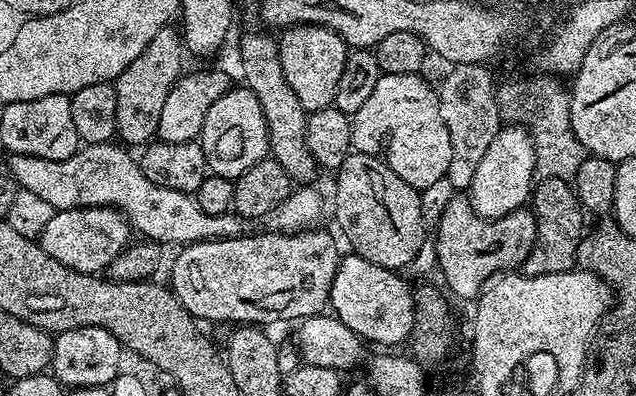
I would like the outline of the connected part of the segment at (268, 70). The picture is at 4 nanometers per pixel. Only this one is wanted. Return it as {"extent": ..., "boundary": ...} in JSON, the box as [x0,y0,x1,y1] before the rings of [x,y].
{"extent":[240,29,318,184],"boundary":[[[263,29],[252,30],[240,38],[240,66],[244,69],[243,85],[247,86],[254,96],[258,96],[258,104],[262,104],[262,116],[266,116],[268,129],[268,148],[270,156],[291,176],[293,183],[312,184],[318,173],[314,156],[306,144],[306,124],[309,111],[298,104],[298,96],[294,96],[294,88],[286,81],[286,72],[282,72],[280,59],[280,43],[271,38]]]}

